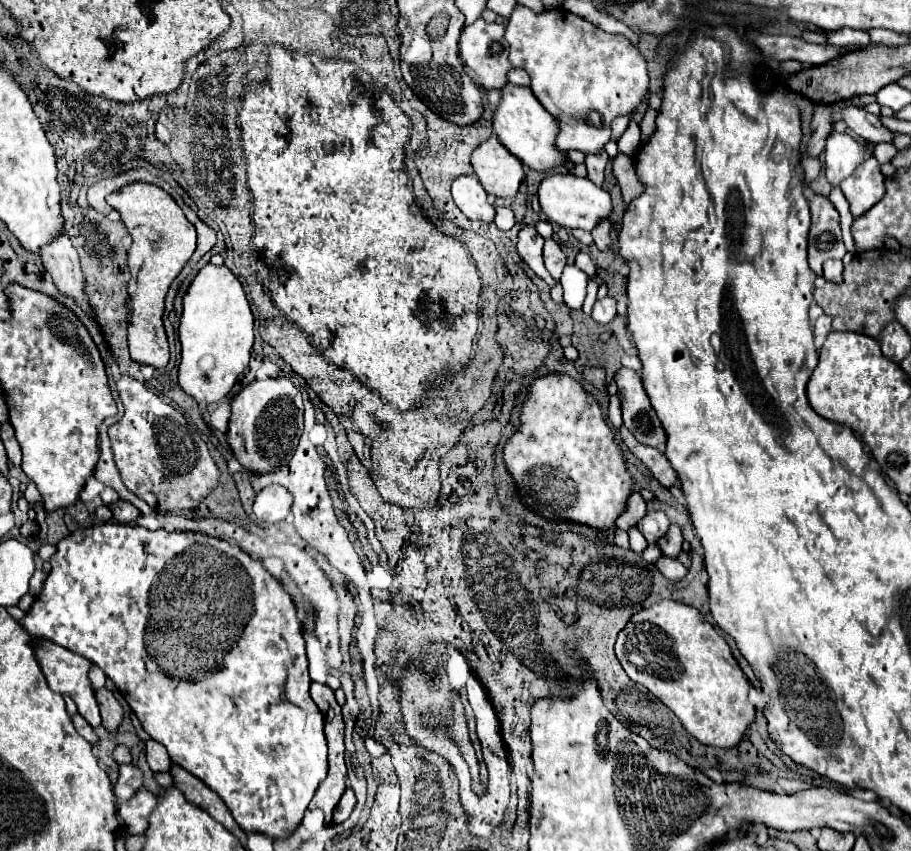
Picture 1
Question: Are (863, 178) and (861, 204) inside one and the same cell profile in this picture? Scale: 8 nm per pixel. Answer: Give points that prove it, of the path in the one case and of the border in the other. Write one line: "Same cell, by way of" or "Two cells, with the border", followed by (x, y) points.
Same cell, by way of (867, 191)

